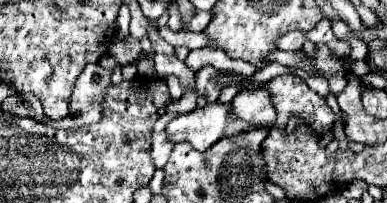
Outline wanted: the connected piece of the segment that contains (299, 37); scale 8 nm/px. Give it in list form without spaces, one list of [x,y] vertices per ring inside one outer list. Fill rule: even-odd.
[[[296,30],[296,32],[292,32],[292,34],[284,34],[284,38],[280,38],[280,40],[276,42],[276,46],[278,46],[278,50],[300,52],[302,46],[304,46],[304,42],[306,42],[306,32]]]

